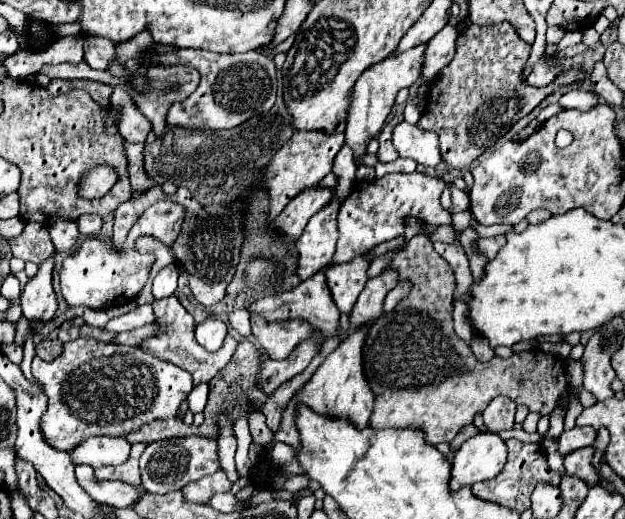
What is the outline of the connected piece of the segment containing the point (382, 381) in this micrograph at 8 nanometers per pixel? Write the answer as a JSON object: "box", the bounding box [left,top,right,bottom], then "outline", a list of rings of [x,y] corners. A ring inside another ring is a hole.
{"box":[362,237,570,445],"outline":[[[412,237],[408,247],[398,251],[386,269],[398,271],[400,281],[412,283],[410,293],[396,305],[392,313],[384,313],[370,327],[370,343],[366,343],[368,353],[362,355],[364,377],[374,393],[374,409],[370,417],[370,427],[374,429],[418,429],[424,433],[428,445],[438,445],[442,441],[452,441],[456,433],[474,423],[474,417],[486,409],[486,405],[498,397],[506,395],[518,405],[526,405],[530,411],[540,415],[550,415],[562,399],[568,397],[570,387],[566,379],[564,361],[552,355],[546,355],[540,349],[532,349],[528,353],[514,353],[508,359],[494,357],[486,363],[480,363],[470,347],[454,333],[452,323],[452,301],[456,291],[456,279],[452,267],[434,251],[432,241],[428,237]]]}

